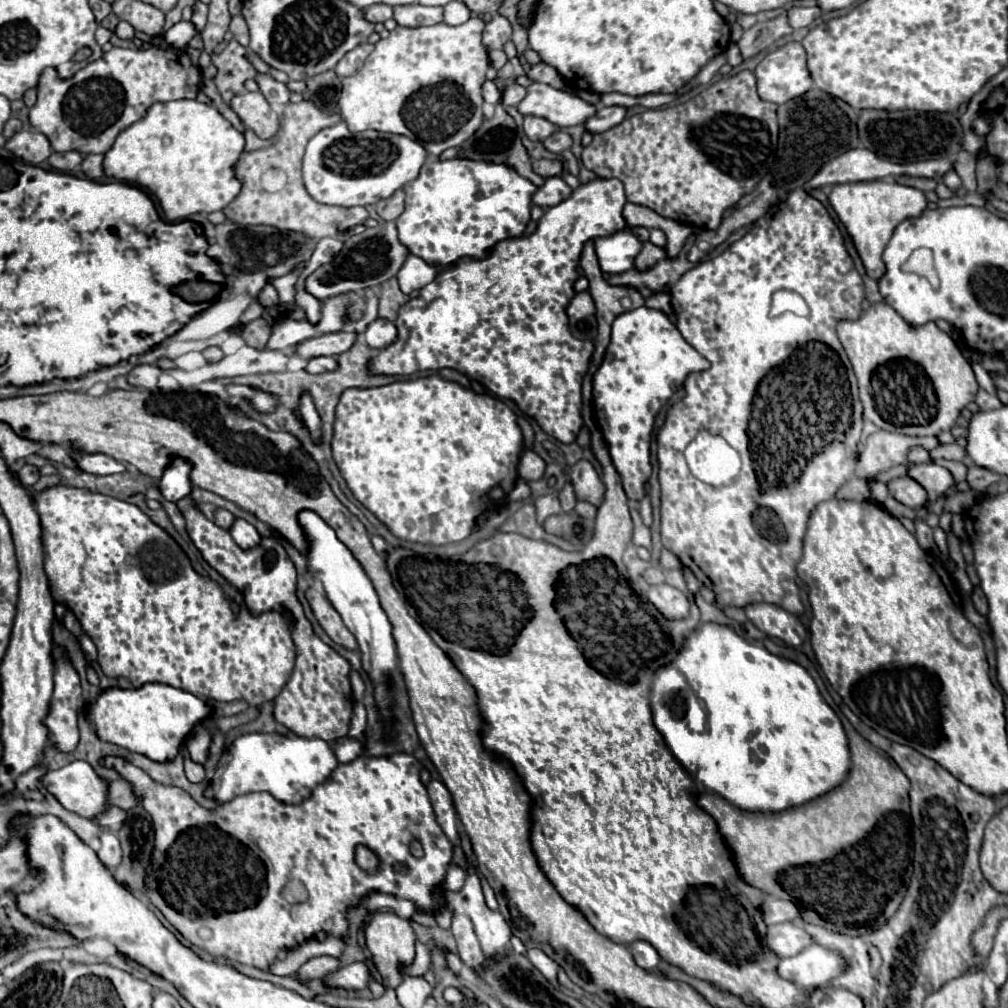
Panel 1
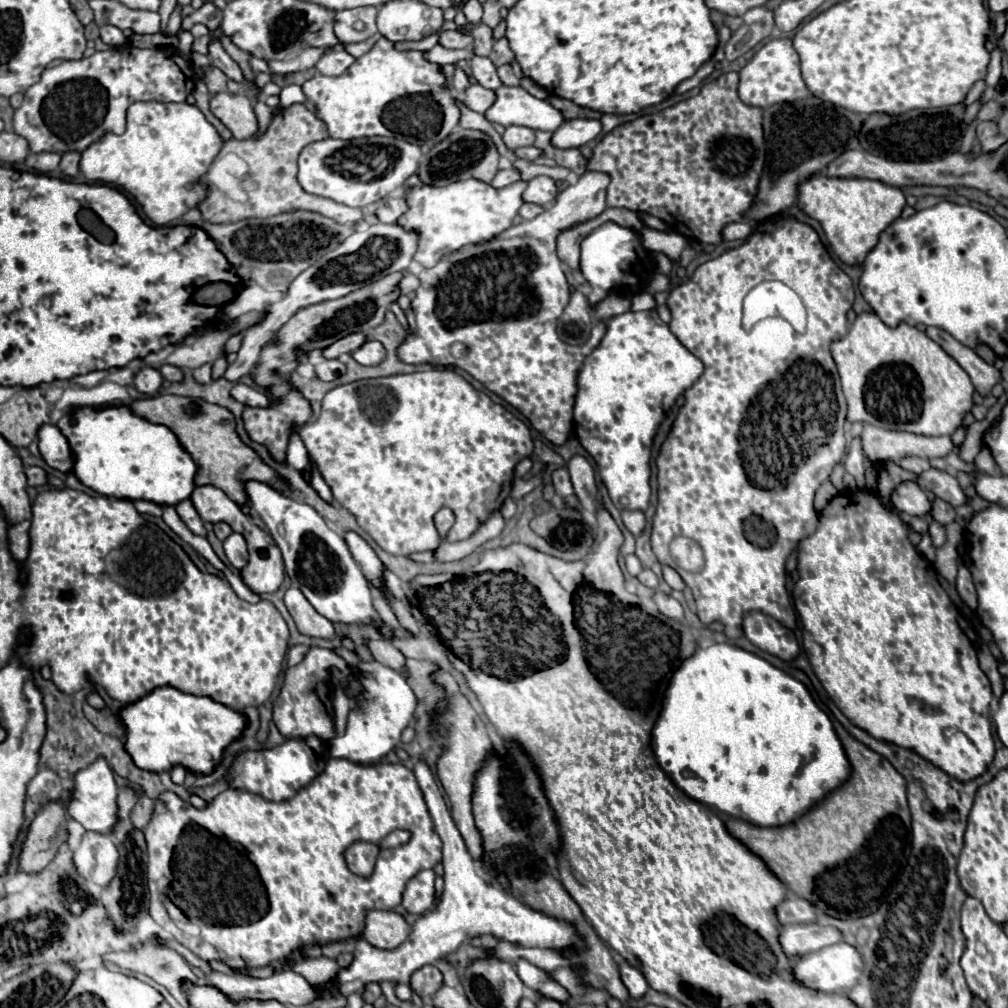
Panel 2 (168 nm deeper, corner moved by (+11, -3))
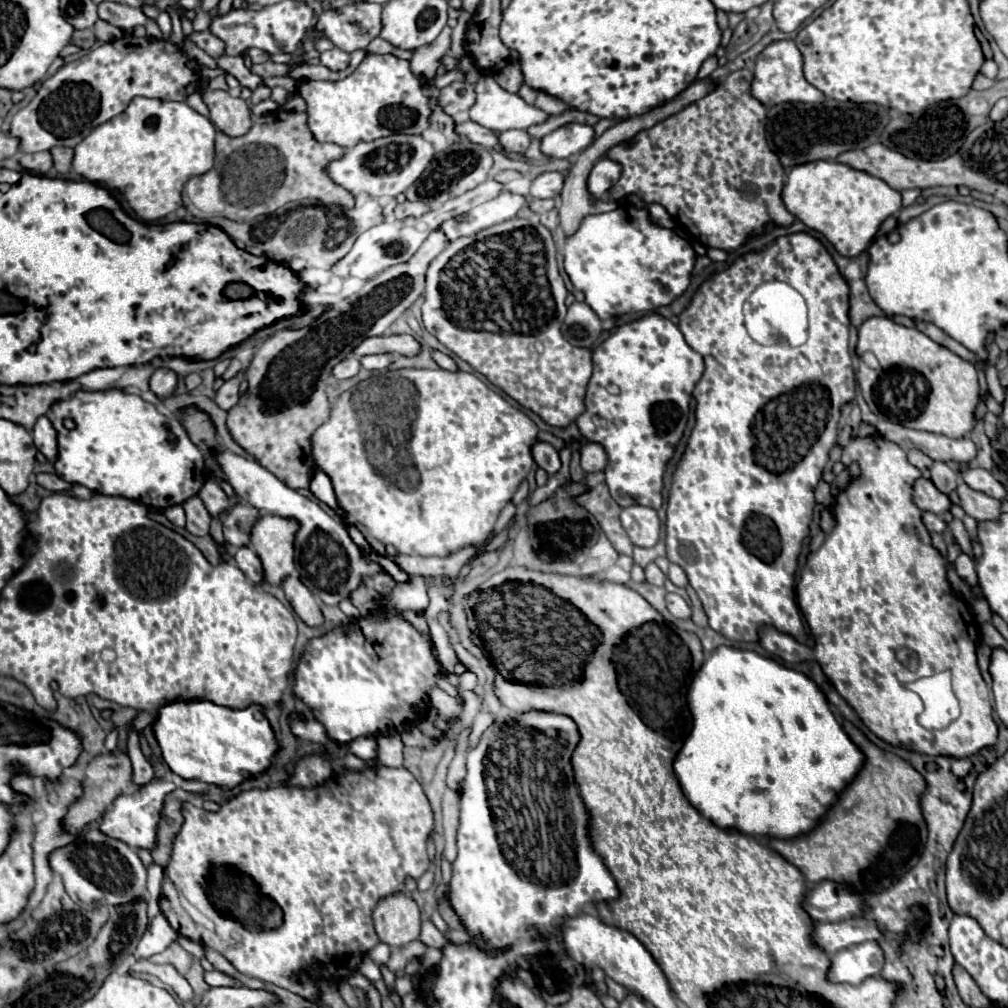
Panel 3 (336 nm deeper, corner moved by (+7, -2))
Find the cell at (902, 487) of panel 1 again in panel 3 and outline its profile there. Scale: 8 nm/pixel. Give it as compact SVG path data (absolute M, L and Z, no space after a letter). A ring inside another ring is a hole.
M920 477L914 483L914 503L922 511L932 511L936 515L946 513L952 507L952 501L948 499L948 495L942 493L930 479L924 479L924 477Z

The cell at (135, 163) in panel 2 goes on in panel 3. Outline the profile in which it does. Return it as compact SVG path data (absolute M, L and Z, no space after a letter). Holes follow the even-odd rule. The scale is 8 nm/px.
M136 97L130 101L124 113L94 127L76 147L72 159L72 171L80 173L92 183L100 183L106 189L116 189L144 221L158 221L164 215L182 207L182 187L194 175L204 175L214 165L214 123L196 113L186 103L160 101L148 97Z

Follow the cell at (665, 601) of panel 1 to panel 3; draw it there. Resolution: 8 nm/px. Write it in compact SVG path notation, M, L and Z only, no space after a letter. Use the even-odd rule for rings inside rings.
M676 593L666 595L666 605L668 605L668 611L678 619L690 619L690 615L692 615L690 605Z

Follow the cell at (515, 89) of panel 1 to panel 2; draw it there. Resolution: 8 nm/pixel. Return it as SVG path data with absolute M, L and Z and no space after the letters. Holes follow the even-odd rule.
M472 84L466 90L466 106L474 112L486 112L492 106L492 100L496 100L496 92L482 88L480 84Z

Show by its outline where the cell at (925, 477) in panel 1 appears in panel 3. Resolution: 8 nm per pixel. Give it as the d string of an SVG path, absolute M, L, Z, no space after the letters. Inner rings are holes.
M966 483L958 485L958 495L960 495L960 501L962 501L966 515L974 517L976 521L996 521L996 519L1000 519L1000 513L1002 513L1002 509L1000 509L1002 501L1000 499L994 499L986 493L974 491Z

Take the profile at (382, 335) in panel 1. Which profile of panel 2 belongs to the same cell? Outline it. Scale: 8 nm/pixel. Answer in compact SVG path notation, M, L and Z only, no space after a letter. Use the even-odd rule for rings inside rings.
M366 340L356 352L352 352L352 356L354 356L356 362L360 362L364 366L376 366L376 364L380 364L384 360L386 350L384 350L382 342Z

